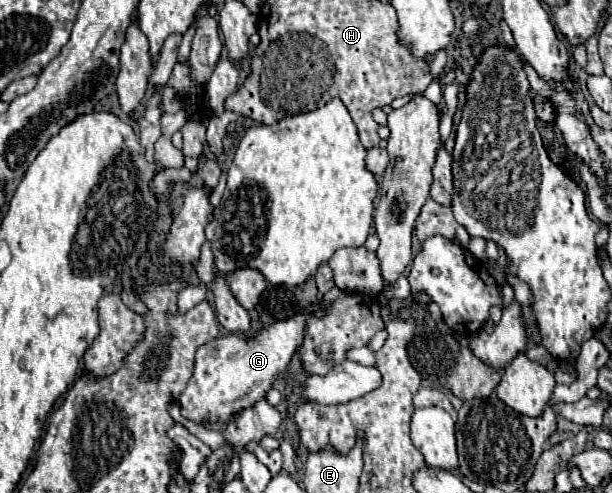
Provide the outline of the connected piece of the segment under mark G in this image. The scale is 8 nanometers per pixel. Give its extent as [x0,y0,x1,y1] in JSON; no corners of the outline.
[178,305,320,423]

